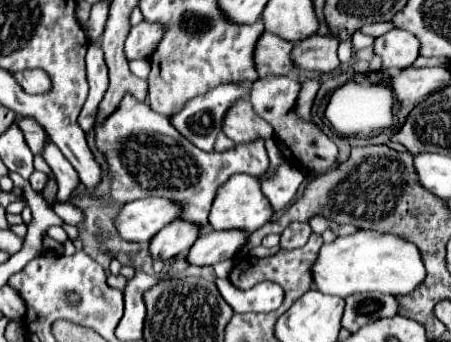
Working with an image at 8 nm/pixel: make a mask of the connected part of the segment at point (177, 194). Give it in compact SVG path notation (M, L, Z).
M124 96L120 108L96 128L96 142L110 166L112 198L116 202L126 204L144 196L166 196L184 208L180 218L196 222L202 228L208 228L208 210L216 198L216 190L230 176L260 176L268 170L264 140L236 144L226 152L204 152L198 146L192 146L166 116L132 96Z

